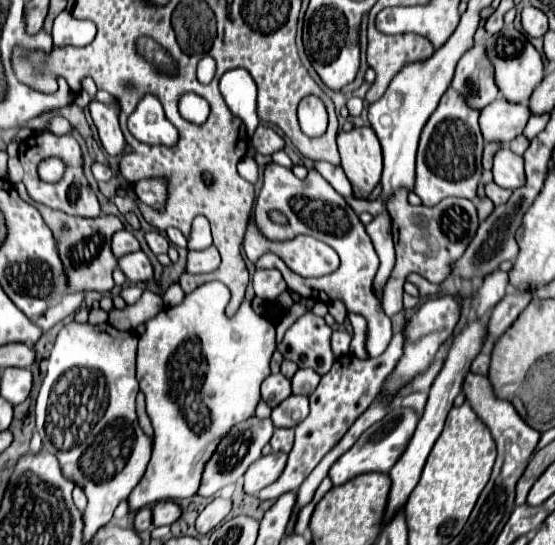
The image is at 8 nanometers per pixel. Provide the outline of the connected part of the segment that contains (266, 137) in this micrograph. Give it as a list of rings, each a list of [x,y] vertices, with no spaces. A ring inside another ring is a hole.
[[[258,125],[252,141],[254,141],[256,151],[262,155],[272,155],[272,153],[284,149],[284,139],[268,125]]]

